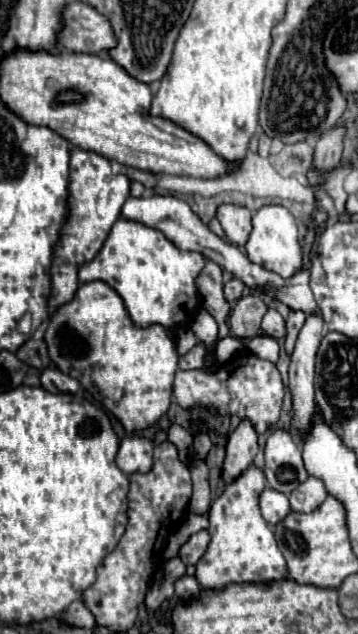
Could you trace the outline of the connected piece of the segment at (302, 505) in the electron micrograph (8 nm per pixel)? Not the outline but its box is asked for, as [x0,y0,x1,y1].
[290,477,328,513]

